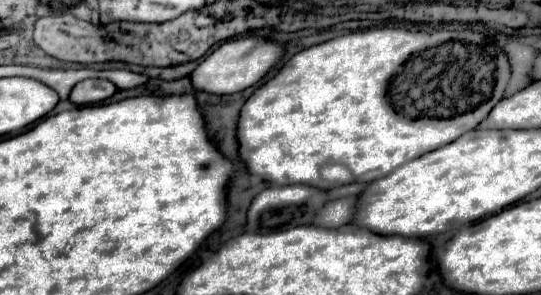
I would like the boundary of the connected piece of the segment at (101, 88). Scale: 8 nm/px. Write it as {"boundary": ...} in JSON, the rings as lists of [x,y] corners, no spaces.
{"boundary":[[[87,79],[77,83],[77,87],[71,91],[71,101],[75,105],[93,105],[103,99],[109,99],[117,87],[107,79]]]}

